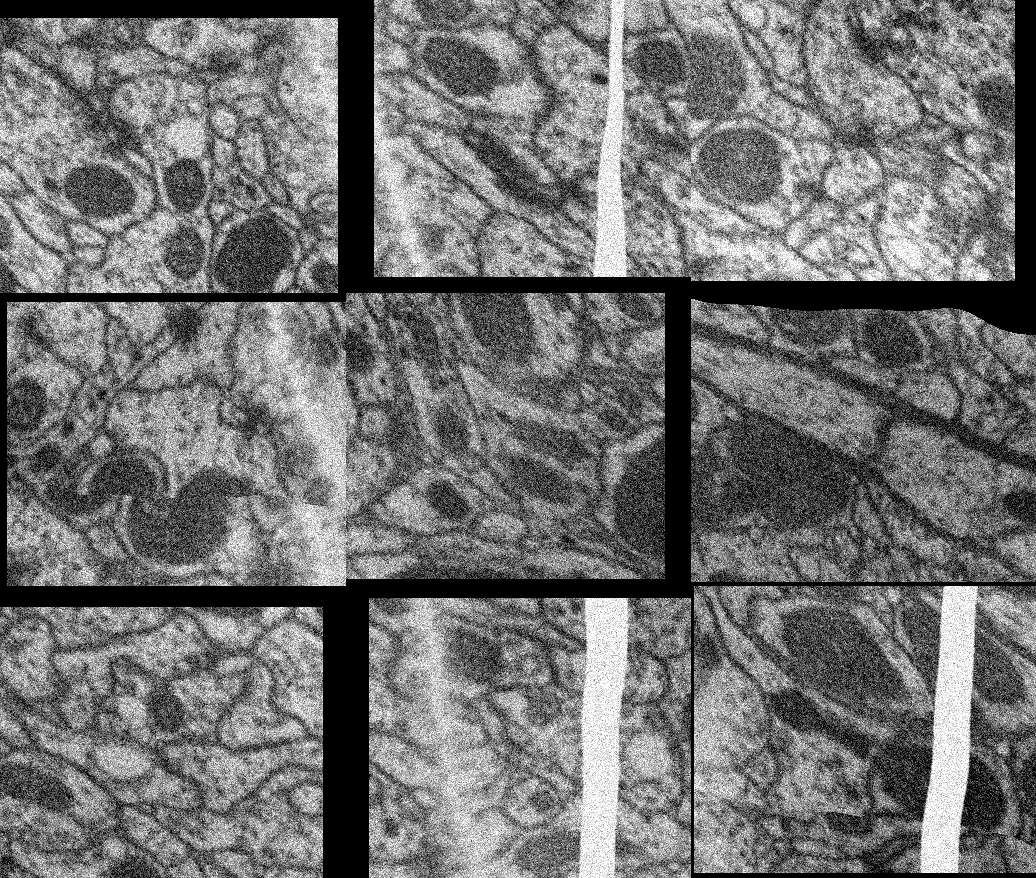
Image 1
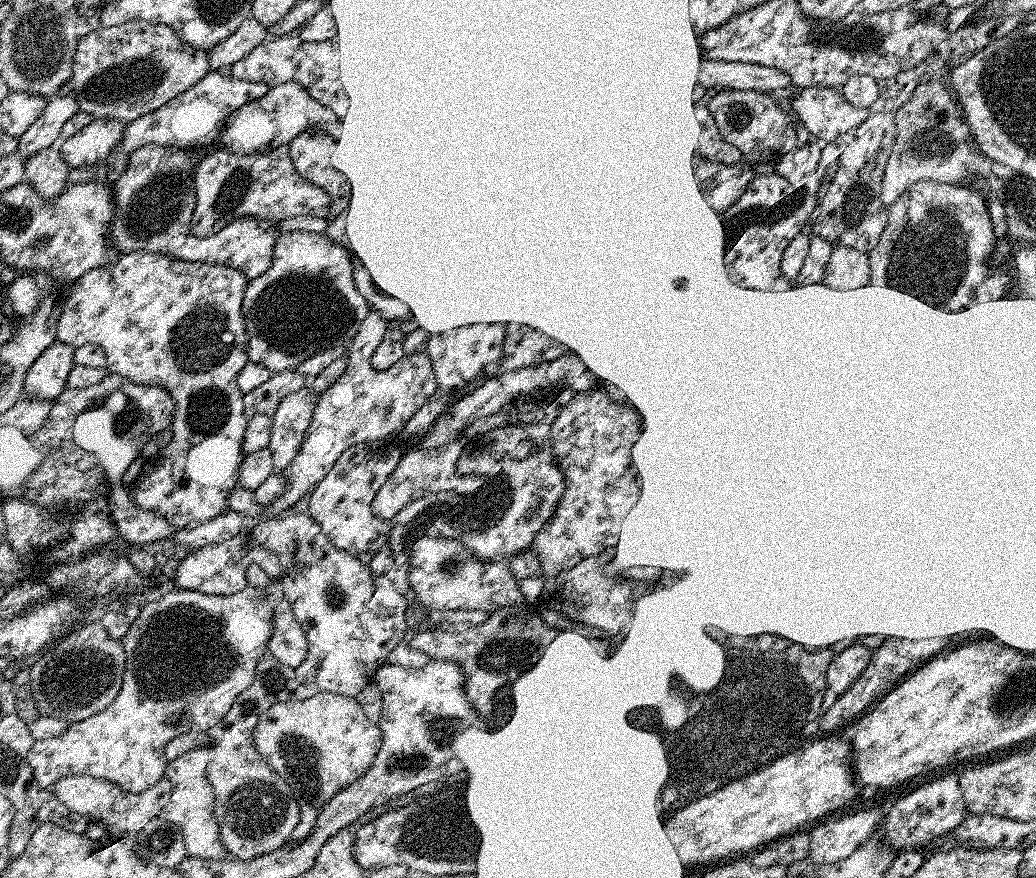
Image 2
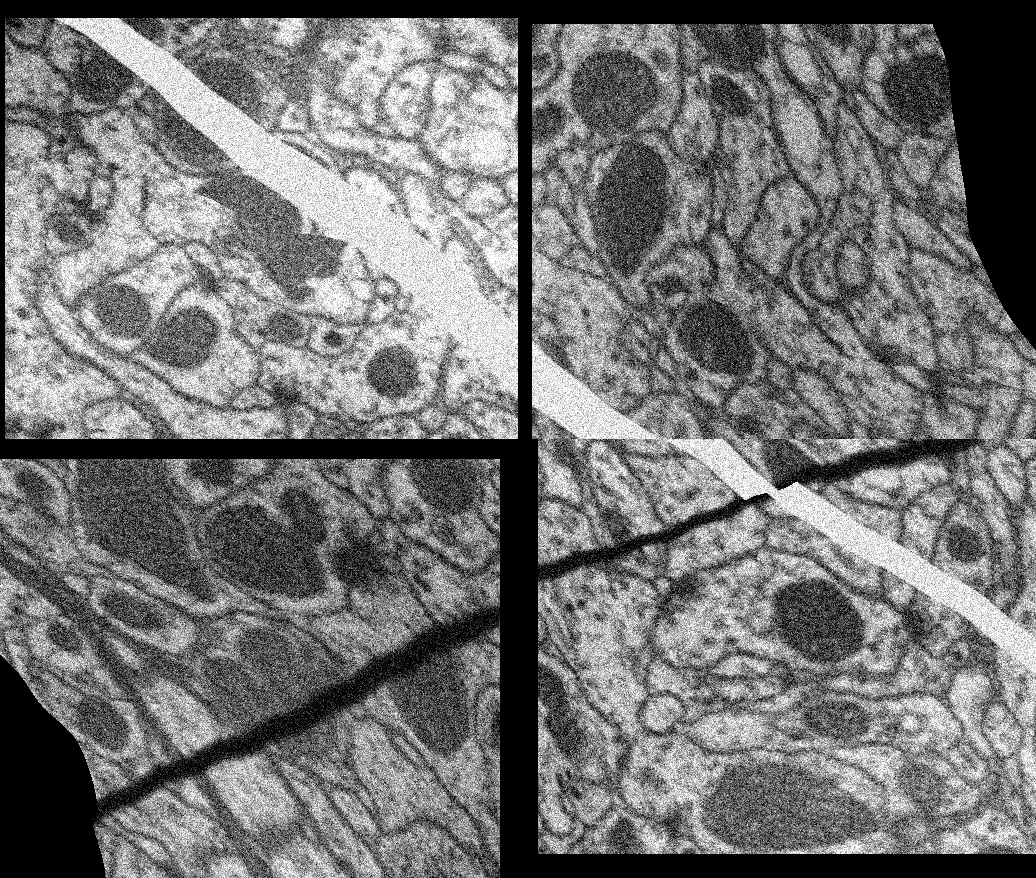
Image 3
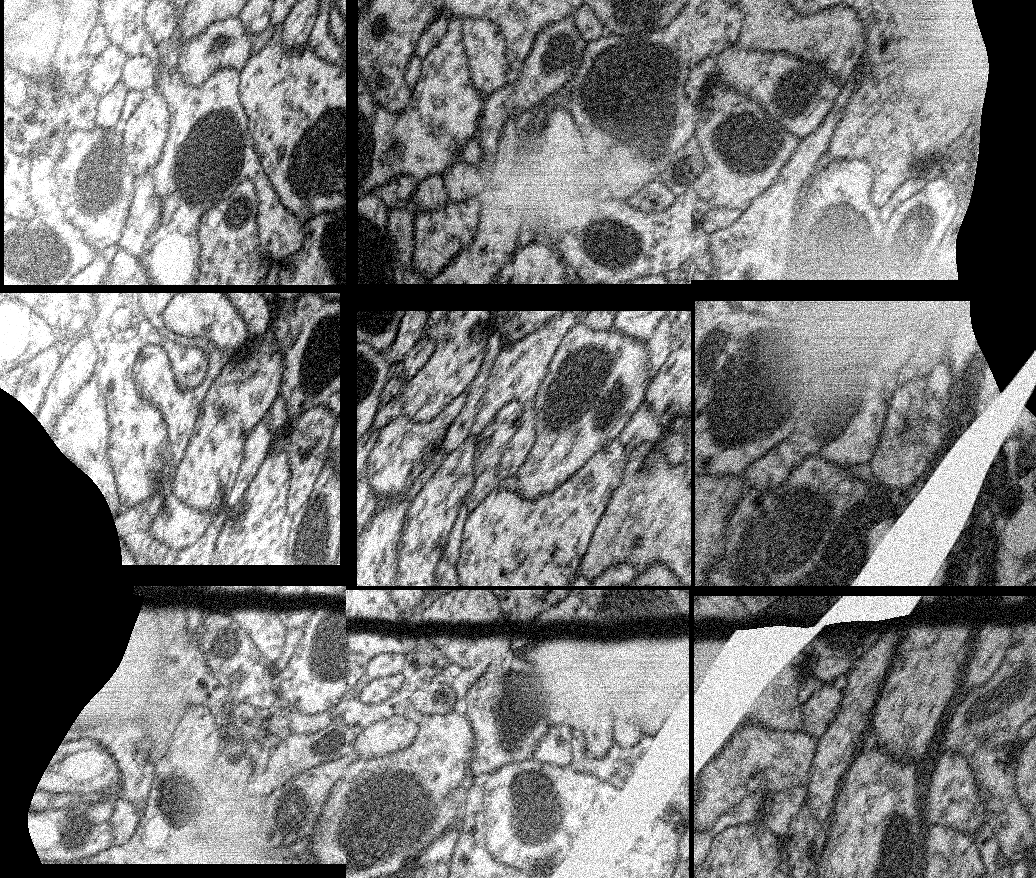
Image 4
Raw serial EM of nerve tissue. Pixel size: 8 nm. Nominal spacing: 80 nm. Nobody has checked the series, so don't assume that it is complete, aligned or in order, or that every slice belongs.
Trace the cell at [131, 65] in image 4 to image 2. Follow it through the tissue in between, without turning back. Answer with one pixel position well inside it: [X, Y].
[48, 171]

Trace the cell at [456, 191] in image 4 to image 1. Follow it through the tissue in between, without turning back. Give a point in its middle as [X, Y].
[225, 122]

